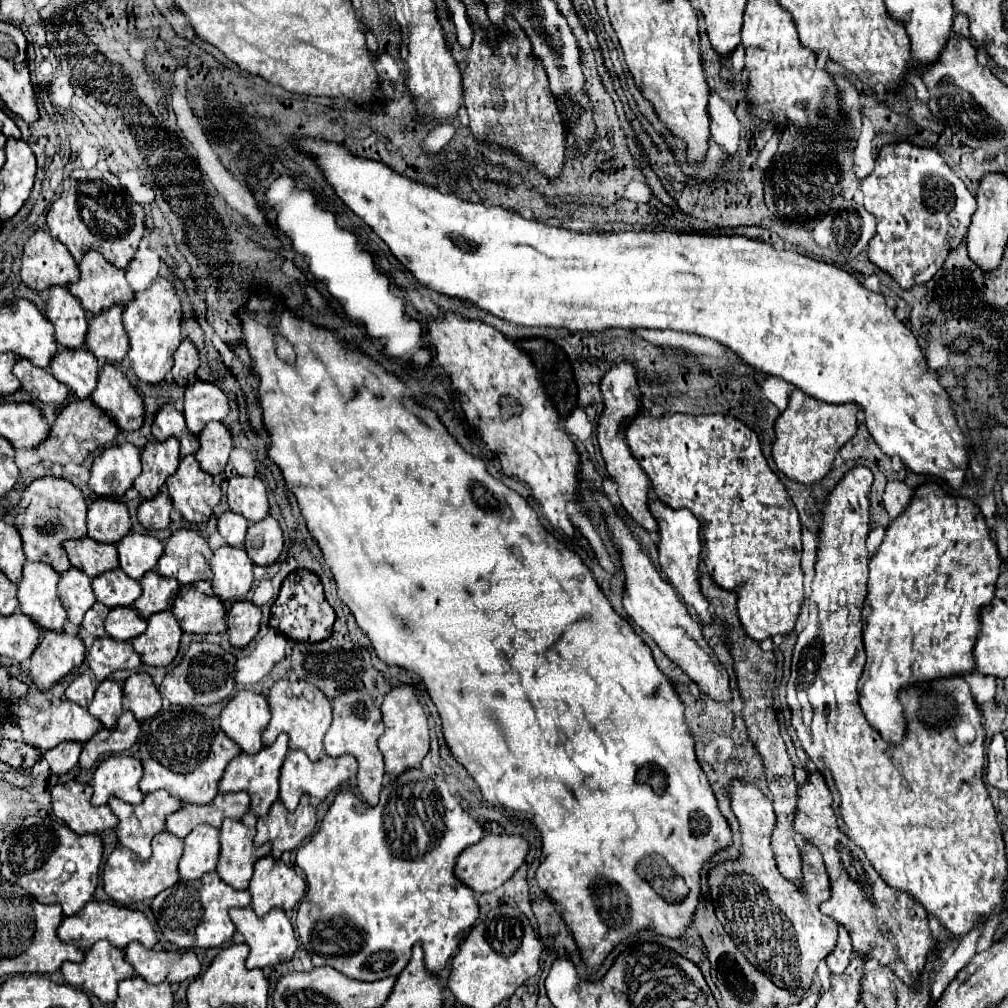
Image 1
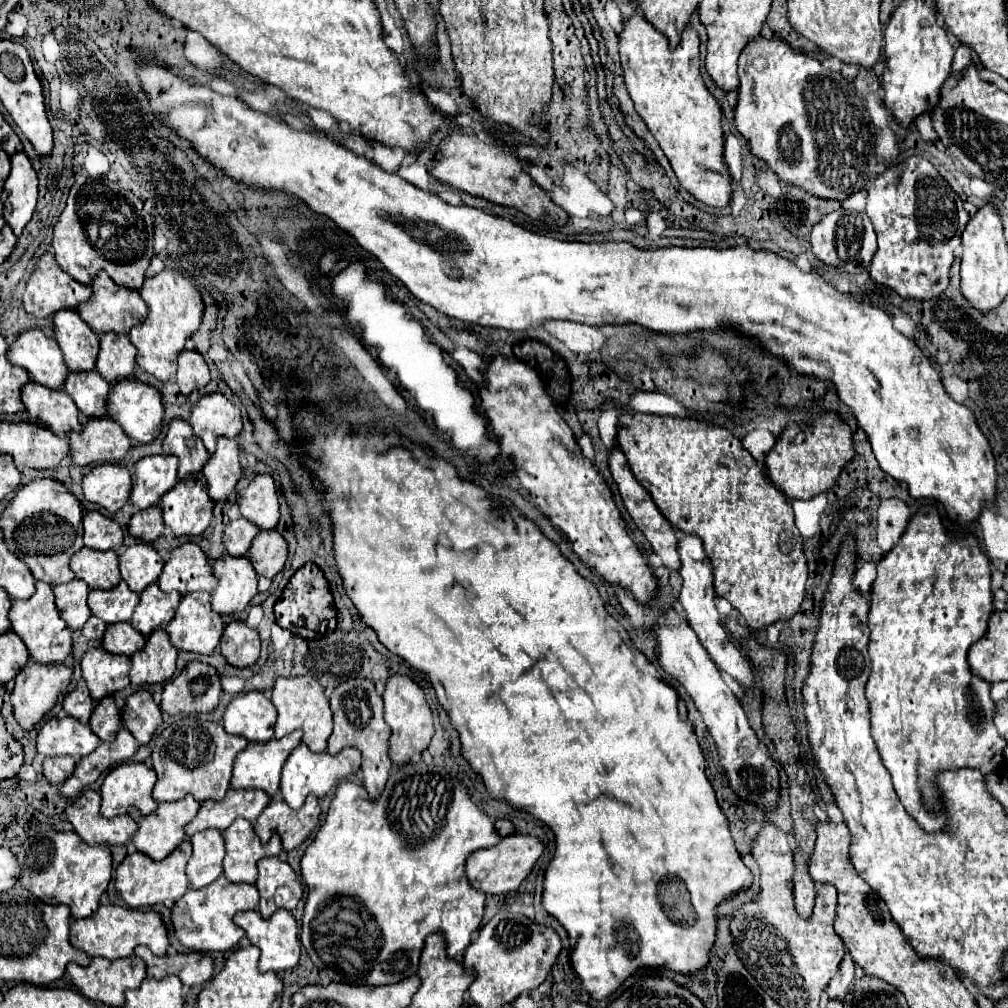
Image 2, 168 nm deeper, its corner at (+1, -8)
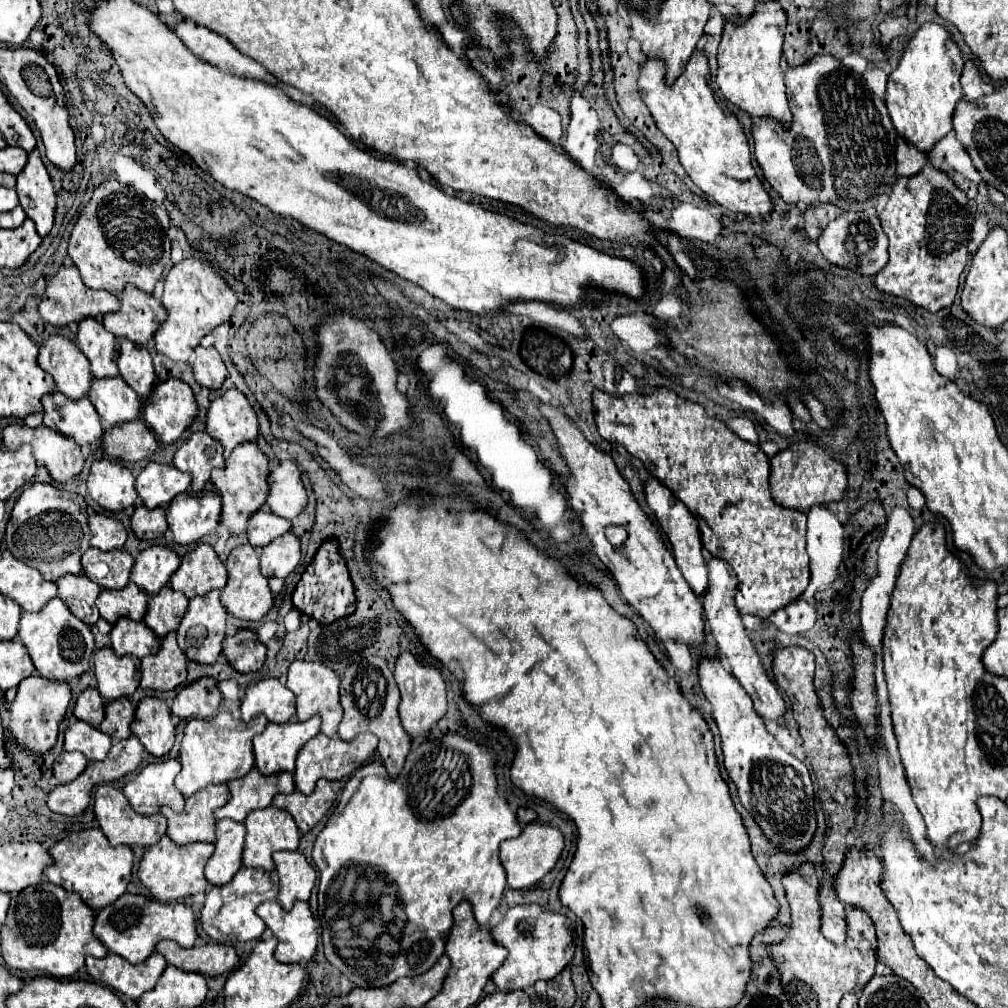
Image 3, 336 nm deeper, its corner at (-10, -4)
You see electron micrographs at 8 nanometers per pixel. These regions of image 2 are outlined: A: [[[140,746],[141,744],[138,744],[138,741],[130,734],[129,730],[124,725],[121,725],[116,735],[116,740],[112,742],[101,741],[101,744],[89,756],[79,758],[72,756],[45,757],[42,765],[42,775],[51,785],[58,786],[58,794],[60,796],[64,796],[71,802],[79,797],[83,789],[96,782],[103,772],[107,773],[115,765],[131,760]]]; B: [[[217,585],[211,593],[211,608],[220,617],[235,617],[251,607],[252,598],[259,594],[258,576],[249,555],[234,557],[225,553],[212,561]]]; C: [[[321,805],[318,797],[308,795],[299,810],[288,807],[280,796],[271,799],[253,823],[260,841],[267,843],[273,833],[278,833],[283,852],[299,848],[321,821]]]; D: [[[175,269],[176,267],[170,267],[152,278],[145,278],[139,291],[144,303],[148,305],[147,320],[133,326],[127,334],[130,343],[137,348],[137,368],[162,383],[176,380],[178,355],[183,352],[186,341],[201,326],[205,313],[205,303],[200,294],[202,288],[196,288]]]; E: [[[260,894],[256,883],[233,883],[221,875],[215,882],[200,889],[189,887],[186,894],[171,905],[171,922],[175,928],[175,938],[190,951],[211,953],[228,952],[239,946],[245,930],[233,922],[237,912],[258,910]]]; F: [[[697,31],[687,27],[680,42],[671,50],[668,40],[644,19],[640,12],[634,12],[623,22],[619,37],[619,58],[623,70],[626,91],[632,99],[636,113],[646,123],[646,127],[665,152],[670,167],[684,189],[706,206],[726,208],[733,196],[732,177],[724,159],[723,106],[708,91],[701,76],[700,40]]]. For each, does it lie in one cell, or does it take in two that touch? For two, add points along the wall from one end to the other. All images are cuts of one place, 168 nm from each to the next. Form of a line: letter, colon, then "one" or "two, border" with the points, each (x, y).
A: two, border (78, 758), (72, 773), (58, 786)
B: one
C: one
D: one
E: one
F: one

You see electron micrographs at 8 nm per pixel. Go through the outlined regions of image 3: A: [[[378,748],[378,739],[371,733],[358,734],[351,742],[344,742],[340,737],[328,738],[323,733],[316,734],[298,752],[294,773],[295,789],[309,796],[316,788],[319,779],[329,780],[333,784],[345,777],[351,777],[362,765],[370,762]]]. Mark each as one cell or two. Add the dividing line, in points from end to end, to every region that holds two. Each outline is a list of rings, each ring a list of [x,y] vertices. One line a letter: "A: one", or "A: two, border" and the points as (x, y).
A: one

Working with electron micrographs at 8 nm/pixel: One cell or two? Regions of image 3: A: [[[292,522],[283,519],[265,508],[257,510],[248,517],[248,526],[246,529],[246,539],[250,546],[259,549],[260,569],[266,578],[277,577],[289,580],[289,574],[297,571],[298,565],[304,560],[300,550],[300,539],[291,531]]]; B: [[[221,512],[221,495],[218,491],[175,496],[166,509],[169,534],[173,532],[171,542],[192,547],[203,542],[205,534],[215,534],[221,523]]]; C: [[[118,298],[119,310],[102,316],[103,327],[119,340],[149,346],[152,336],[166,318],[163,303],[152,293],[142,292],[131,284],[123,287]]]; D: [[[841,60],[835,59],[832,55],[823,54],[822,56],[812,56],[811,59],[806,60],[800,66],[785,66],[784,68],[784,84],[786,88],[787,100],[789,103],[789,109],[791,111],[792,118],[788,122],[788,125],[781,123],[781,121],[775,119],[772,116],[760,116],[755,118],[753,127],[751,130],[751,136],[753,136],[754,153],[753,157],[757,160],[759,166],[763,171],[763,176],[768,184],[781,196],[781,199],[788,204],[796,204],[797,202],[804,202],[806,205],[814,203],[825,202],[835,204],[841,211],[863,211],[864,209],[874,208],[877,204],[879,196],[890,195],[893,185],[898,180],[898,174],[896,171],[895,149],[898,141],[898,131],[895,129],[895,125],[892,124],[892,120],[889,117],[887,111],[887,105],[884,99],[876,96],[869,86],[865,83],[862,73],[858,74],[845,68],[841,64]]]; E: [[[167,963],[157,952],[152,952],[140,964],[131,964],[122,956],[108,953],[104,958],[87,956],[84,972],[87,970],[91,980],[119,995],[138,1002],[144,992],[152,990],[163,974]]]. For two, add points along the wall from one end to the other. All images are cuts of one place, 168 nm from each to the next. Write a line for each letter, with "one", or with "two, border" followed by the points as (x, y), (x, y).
A: two, border (290, 531), (279, 535), (258, 548)
B: one
C: one
D: one
E: one

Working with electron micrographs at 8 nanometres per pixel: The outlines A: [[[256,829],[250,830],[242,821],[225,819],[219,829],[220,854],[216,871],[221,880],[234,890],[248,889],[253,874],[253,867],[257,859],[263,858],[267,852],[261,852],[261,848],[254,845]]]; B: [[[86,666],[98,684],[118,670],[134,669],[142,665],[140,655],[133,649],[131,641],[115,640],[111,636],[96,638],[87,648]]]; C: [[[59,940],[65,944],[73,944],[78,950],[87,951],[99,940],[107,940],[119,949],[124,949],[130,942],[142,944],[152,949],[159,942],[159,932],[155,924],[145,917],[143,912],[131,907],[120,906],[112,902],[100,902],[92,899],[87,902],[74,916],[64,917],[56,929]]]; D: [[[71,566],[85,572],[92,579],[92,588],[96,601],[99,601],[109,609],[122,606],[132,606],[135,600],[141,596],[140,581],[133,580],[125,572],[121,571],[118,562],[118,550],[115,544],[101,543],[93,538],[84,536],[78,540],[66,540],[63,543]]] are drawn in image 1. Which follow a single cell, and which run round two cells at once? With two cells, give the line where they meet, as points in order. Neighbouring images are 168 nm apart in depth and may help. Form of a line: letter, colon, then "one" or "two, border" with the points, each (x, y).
A: one
B: one
C: one
D: two, border (118, 567), (103, 571), (91, 578)

